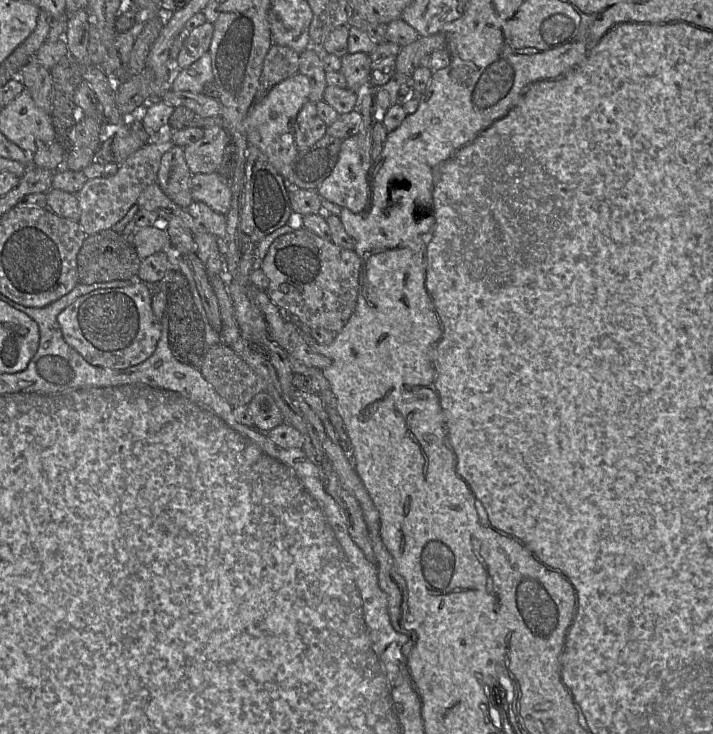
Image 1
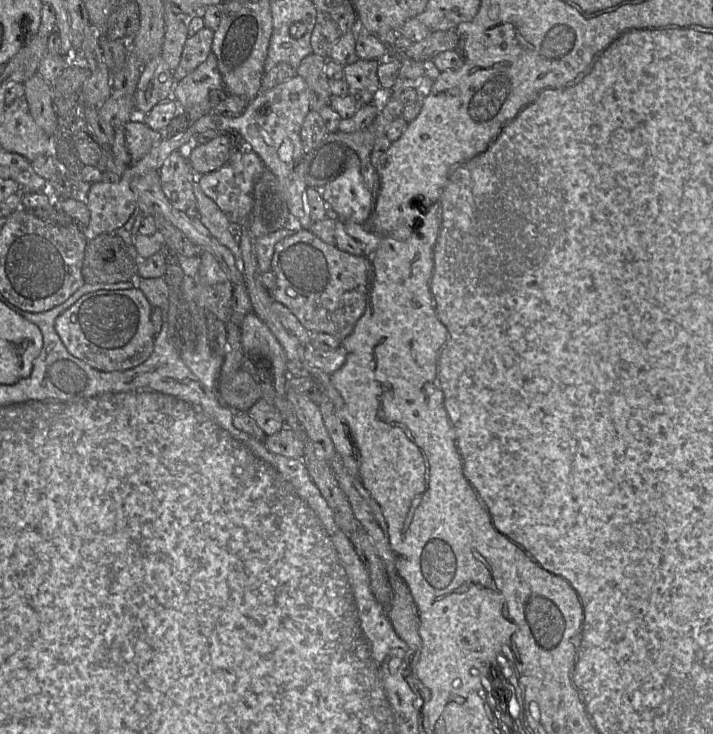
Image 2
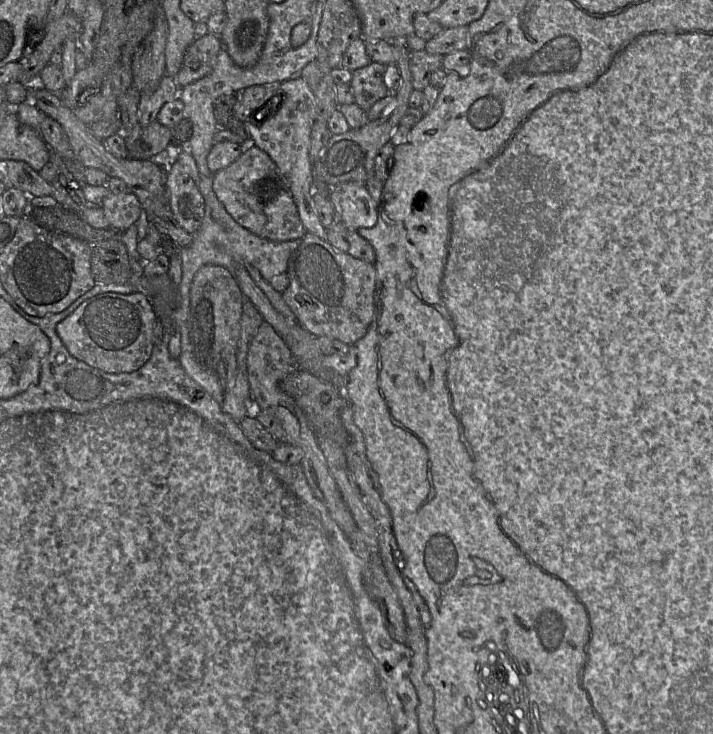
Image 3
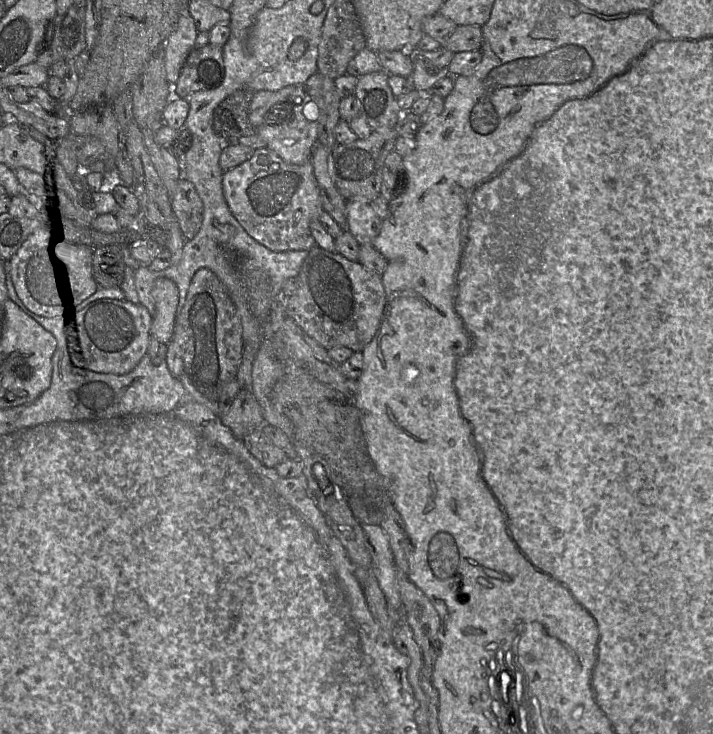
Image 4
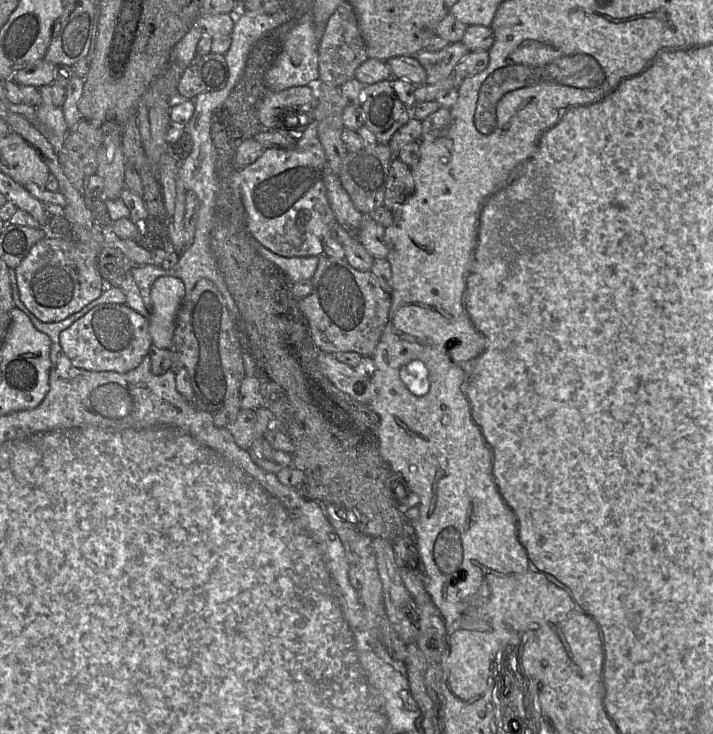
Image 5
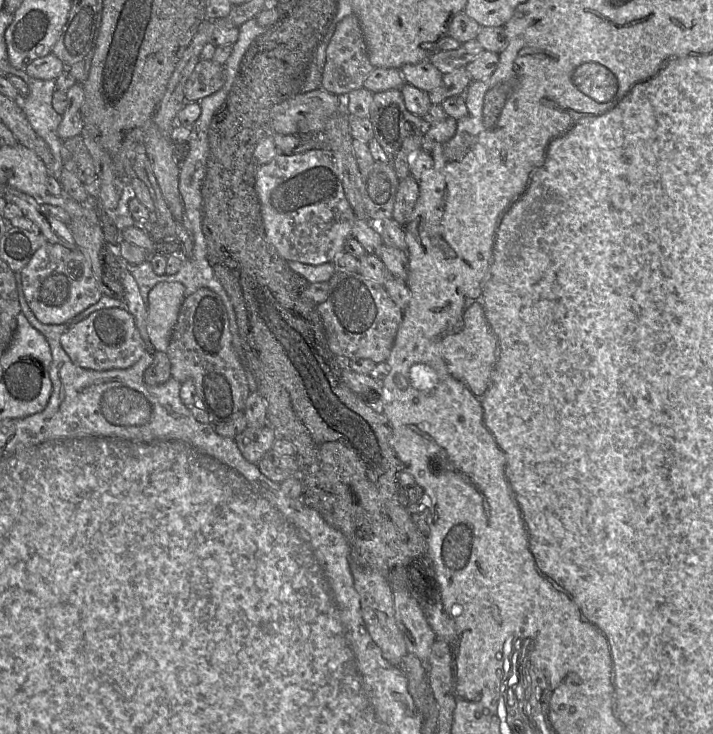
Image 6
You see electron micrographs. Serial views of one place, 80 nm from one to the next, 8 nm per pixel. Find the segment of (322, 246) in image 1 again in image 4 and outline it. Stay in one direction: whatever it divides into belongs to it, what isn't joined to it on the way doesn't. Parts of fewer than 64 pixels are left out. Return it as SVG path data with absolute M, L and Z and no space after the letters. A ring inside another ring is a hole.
M315 245L308 251L297 279L299 286L296 292L285 299L286 314L327 350L347 347L354 352L362 352L377 333L384 313L386 295L381 276L340 253L329 252Z

